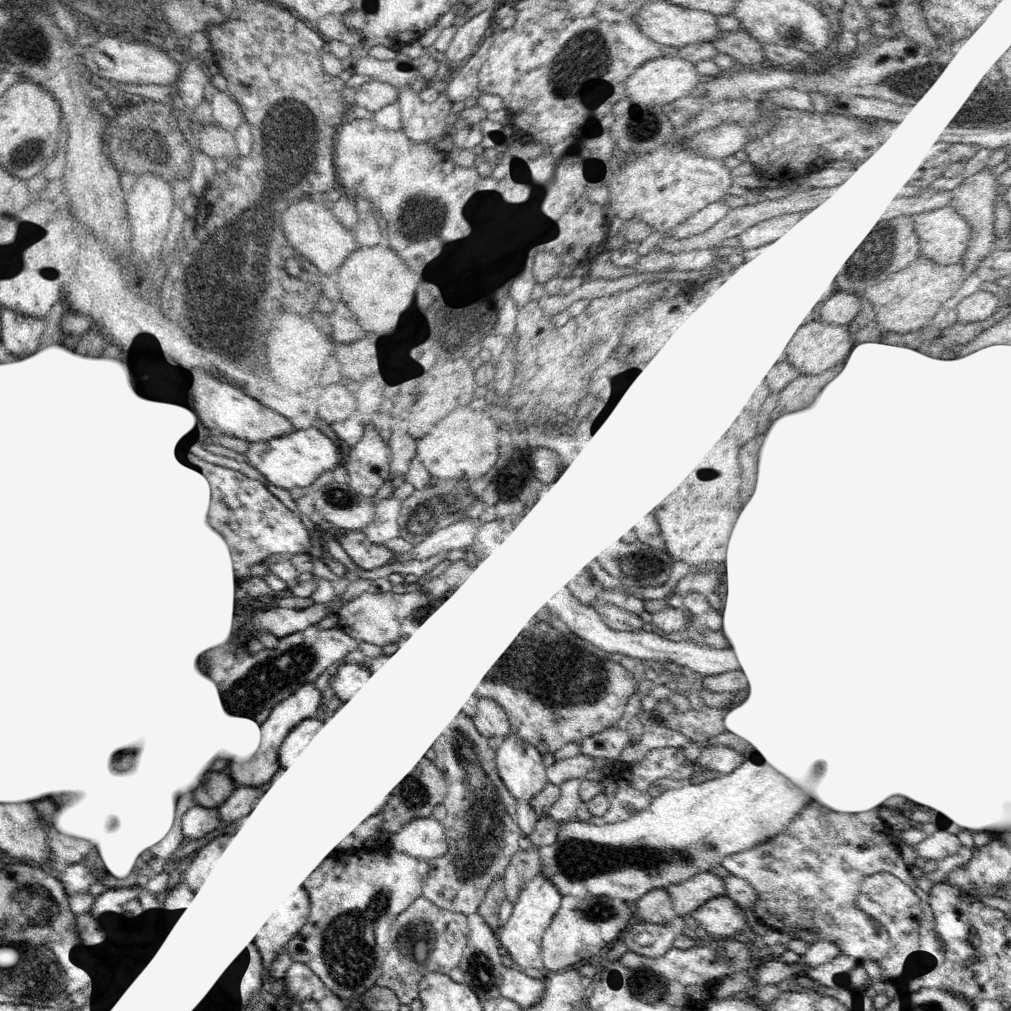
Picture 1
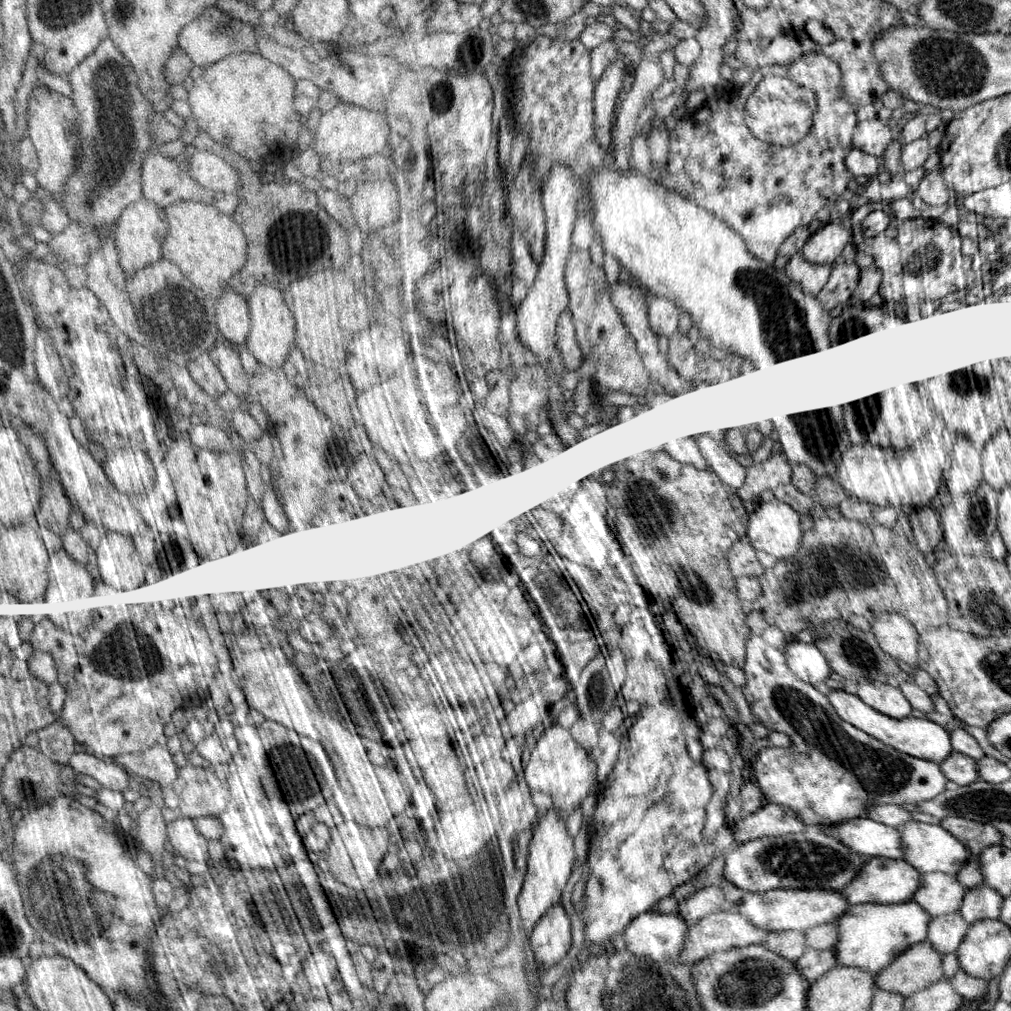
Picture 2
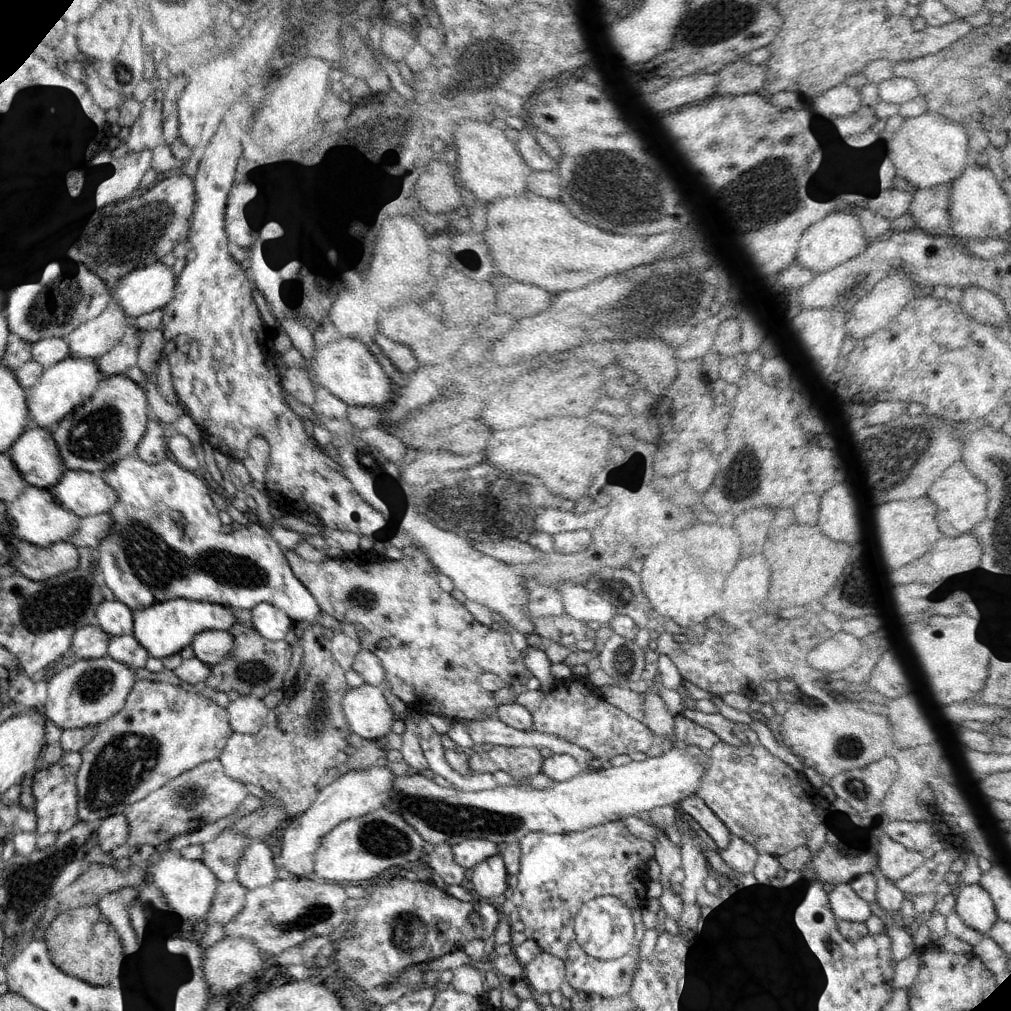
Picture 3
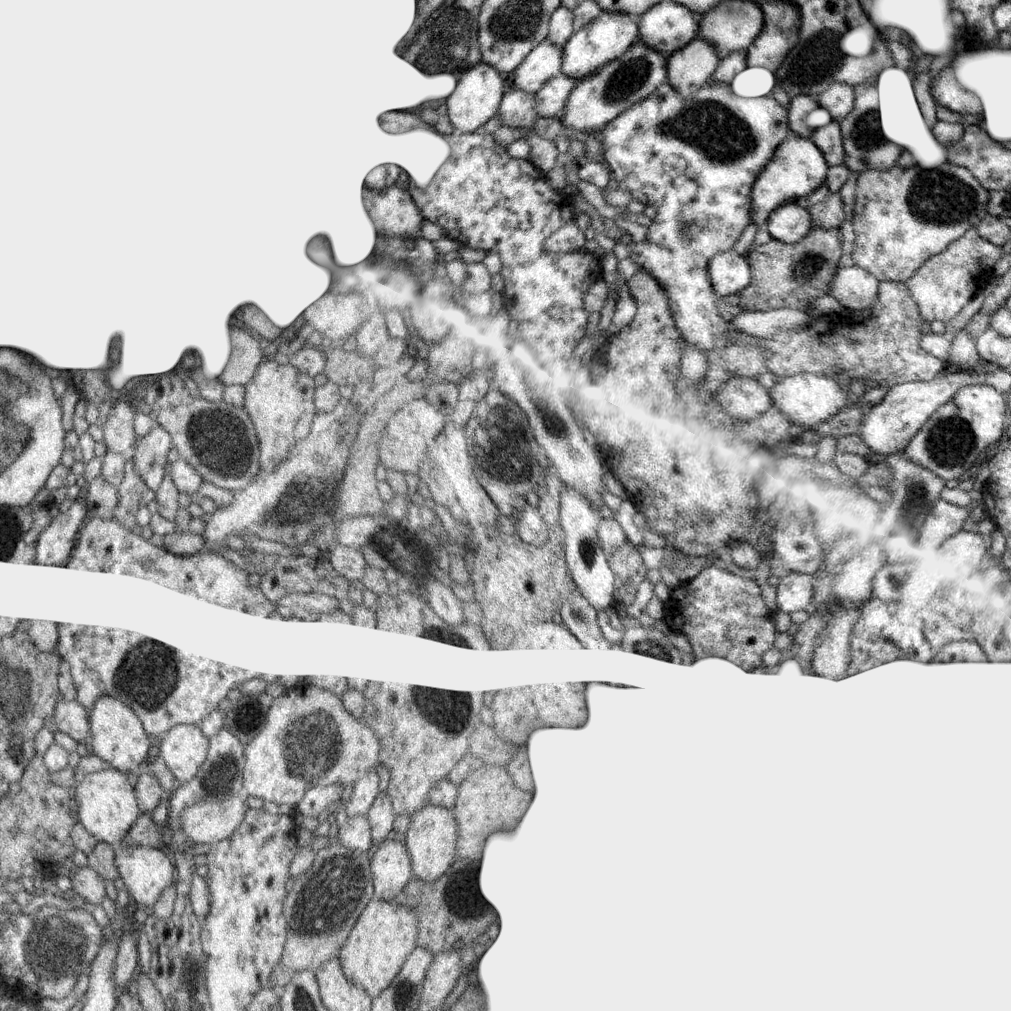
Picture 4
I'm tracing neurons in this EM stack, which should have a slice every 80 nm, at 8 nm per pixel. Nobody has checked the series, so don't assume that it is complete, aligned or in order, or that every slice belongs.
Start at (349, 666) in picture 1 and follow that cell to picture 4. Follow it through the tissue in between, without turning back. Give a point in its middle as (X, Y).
(730, 272)

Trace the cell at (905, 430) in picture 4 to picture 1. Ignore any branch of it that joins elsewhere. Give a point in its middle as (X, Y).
(520, 936)

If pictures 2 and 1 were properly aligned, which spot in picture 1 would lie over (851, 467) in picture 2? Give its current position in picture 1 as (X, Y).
(548, 879)

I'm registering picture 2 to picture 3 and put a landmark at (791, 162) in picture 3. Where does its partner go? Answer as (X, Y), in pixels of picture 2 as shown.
(90, 651)

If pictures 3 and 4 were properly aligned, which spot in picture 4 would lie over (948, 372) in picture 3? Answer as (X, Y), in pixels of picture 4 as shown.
(259, 905)

